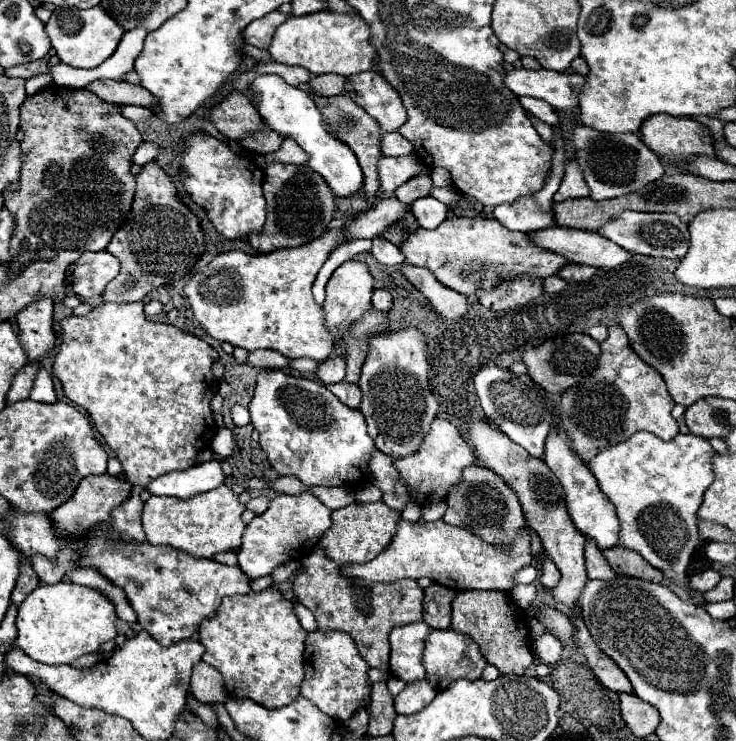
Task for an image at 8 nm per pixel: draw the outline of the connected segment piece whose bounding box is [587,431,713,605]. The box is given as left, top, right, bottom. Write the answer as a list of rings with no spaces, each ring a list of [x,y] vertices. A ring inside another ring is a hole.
[[[639,431],[627,441],[597,451],[587,463],[601,493],[615,505],[621,523],[619,543],[637,551],[653,567],[659,567],[667,579],[687,589],[701,605],[705,605],[703,593],[689,587],[687,565],[695,547],[701,543],[697,511],[705,487],[713,483],[711,457],[713,447],[703,437],[679,433],[671,441],[663,441],[653,433]]]

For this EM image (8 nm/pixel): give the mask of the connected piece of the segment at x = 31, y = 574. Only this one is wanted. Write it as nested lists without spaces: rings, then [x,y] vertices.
[[[21,555],[21,573],[19,573],[19,579],[15,583],[15,589],[13,589],[13,595],[11,595],[11,601],[21,605],[25,601],[25,597],[39,585],[39,577],[37,573],[33,571],[31,563],[27,557]]]

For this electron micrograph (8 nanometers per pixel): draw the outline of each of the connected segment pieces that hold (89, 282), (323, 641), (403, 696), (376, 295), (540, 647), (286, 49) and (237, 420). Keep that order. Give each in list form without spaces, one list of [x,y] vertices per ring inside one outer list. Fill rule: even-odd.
[[[85,251],[73,265],[67,269],[67,285],[81,299],[93,299],[105,291],[105,285],[119,273],[119,261],[107,253]]]
[[[313,631],[305,641],[305,679],[301,683],[301,695],[313,701],[325,715],[343,723],[351,719],[361,703],[369,701],[371,681],[367,677],[369,665],[359,655],[359,649],[351,635],[339,631]]]
[[[427,679],[413,681],[395,697],[395,709],[397,713],[403,713],[403,715],[417,713],[423,707],[427,707],[435,699],[435,695],[437,691],[431,687]]]
[[[375,289],[373,291],[373,297],[371,297],[371,305],[373,309],[379,309],[379,311],[389,311],[393,307],[393,299],[387,291],[383,289]]]
[[[545,631],[533,641],[533,651],[545,665],[553,665],[561,659],[561,643],[551,631]]]
[[[317,11],[301,17],[289,15],[275,31],[271,45],[267,47],[273,61],[283,65],[305,67],[311,75],[337,73],[349,77],[353,73],[369,71],[375,63],[375,49],[369,41],[369,25],[357,13]]]
[[[241,405],[231,407],[231,417],[233,417],[235,425],[247,425],[249,423],[249,411],[245,407],[241,407]]]

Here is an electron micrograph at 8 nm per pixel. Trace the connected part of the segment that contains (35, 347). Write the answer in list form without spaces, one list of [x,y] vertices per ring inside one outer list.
[[[43,297],[29,303],[17,313],[19,337],[27,349],[29,361],[43,359],[47,351],[55,345],[53,333],[53,299]]]

